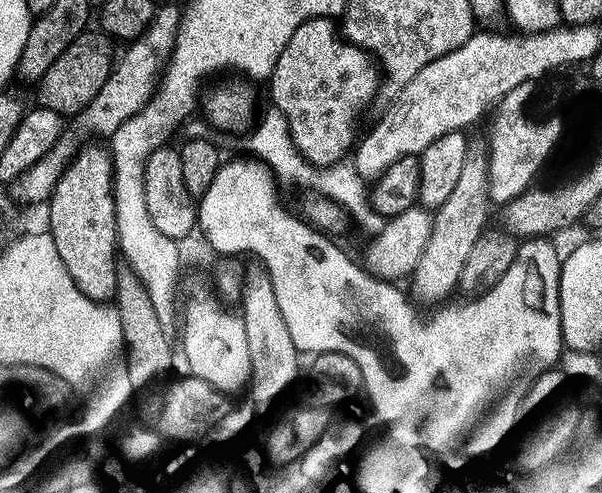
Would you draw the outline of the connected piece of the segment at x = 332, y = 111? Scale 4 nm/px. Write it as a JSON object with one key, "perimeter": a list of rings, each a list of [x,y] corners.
{"perimeter":[[[330,17],[302,21],[269,78],[274,108],[283,112],[295,149],[316,167],[331,166],[348,156],[357,141],[355,120],[381,89],[381,73],[371,54],[357,48],[338,28],[327,31],[325,23],[331,21]]]}

